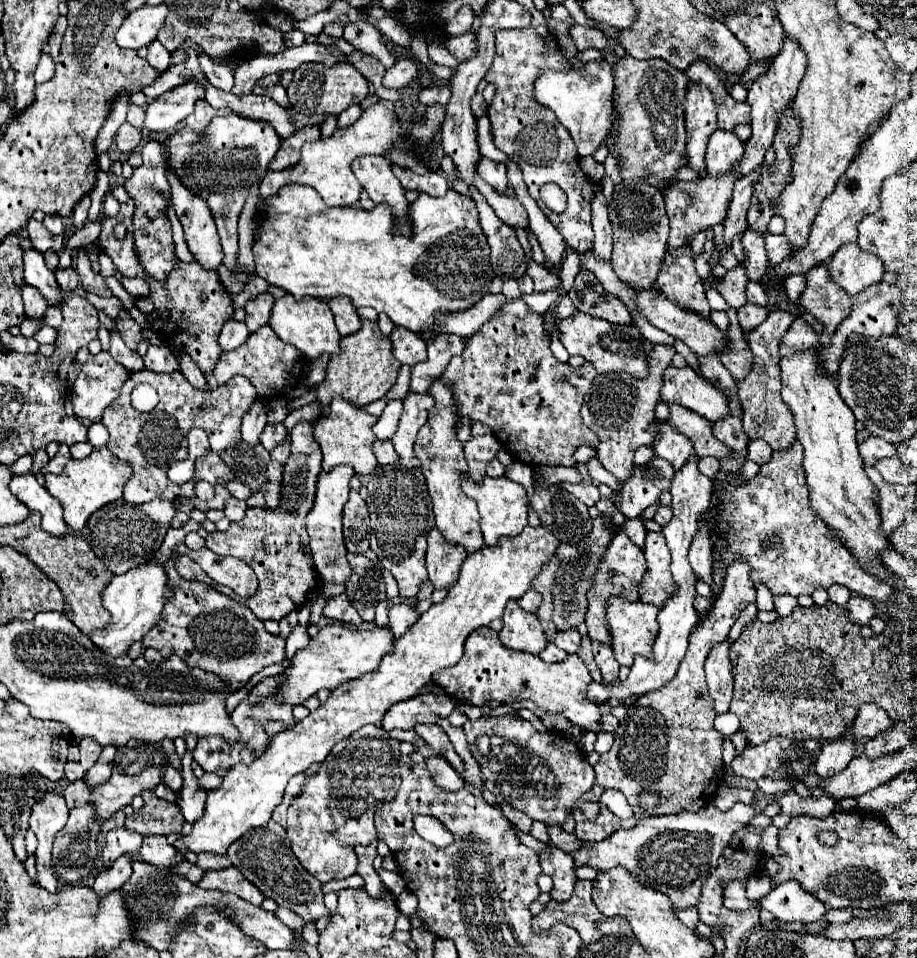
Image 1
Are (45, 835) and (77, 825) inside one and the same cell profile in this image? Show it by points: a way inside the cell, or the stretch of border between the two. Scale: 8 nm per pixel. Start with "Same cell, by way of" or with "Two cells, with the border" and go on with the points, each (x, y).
Two cells, with the border (60, 888), (51, 867), (52, 848), (55, 837), (68, 821), (70, 809)

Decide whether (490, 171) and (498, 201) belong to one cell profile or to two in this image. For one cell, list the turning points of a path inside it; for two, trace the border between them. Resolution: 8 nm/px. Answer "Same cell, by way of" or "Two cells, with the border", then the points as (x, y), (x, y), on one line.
Two cells, with the border (477, 171), (478, 174), (480, 174), (480, 176), (490, 186), (493, 186), (496, 190), (501, 191), (501, 193), (506, 193)

